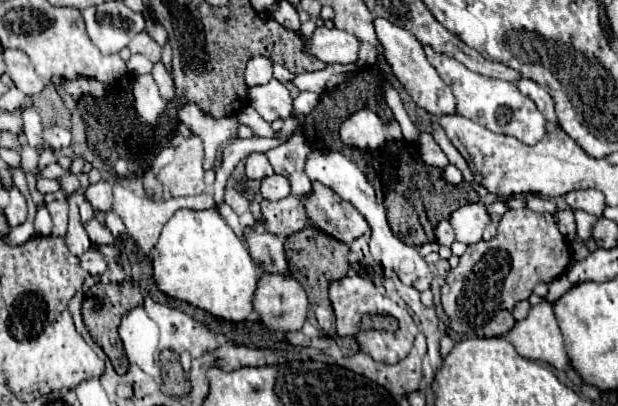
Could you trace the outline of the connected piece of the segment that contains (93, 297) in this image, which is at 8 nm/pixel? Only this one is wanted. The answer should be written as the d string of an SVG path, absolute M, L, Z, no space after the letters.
M98 282L84 296L82 316L86 328L90 330L90 336L108 354L114 370L118 374L126 374L128 360L122 348L122 340L118 336L118 326L124 316L124 306L120 298L122 294L118 284Z

